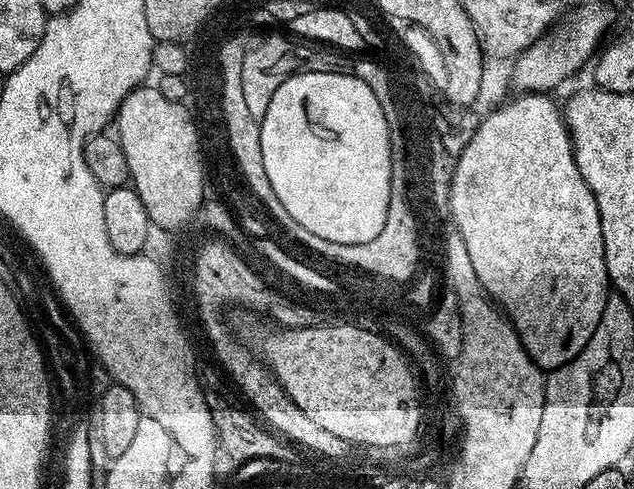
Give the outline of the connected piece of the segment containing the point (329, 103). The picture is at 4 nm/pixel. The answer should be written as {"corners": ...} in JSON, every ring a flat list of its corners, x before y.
{"corners":[[309,71,288,77,272,101,268,101,268,113,260,120,258,132,260,133,260,149,264,153,264,173,268,173,268,181,272,181,273,189,282,195,282,203,290,207,290,215,298,219,298,223,306,223,310,231,318,231,318,235,326,235,326,239,334,239,340,245,360,245,364,241,372,241,380,229,384,229,386,214,390,208,390,189,392,186,392,172,390,170,390,141,388,121,384,117,384,108,380,101,376,101,376,93,362,79,355,75,341,71]]}

